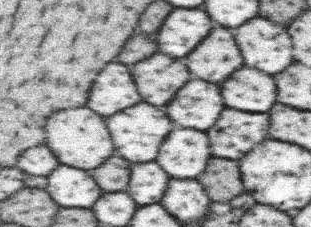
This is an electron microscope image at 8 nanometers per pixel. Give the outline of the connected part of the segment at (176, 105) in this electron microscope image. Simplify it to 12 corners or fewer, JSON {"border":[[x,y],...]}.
{"border":[[191,80],[169,102],[181,128],[209,130],[225,104],[217,84]]}

